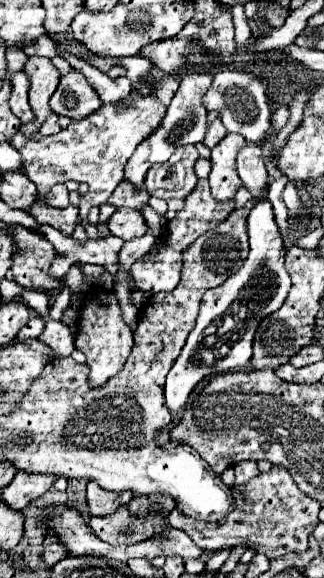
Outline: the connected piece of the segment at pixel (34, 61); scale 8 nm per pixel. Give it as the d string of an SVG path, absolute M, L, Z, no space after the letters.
M40 56L28 58L28 62L24 66L24 72L30 80L30 106L32 106L32 112L36 114L34 122L22 126L22 132L26 136L30 136L30 134L38 132L38 128L42 126L46 116L52 114L52 110L48 106L48 100L54 94L54 90L58 88L60 72L52 64L52 60L40 58Z

